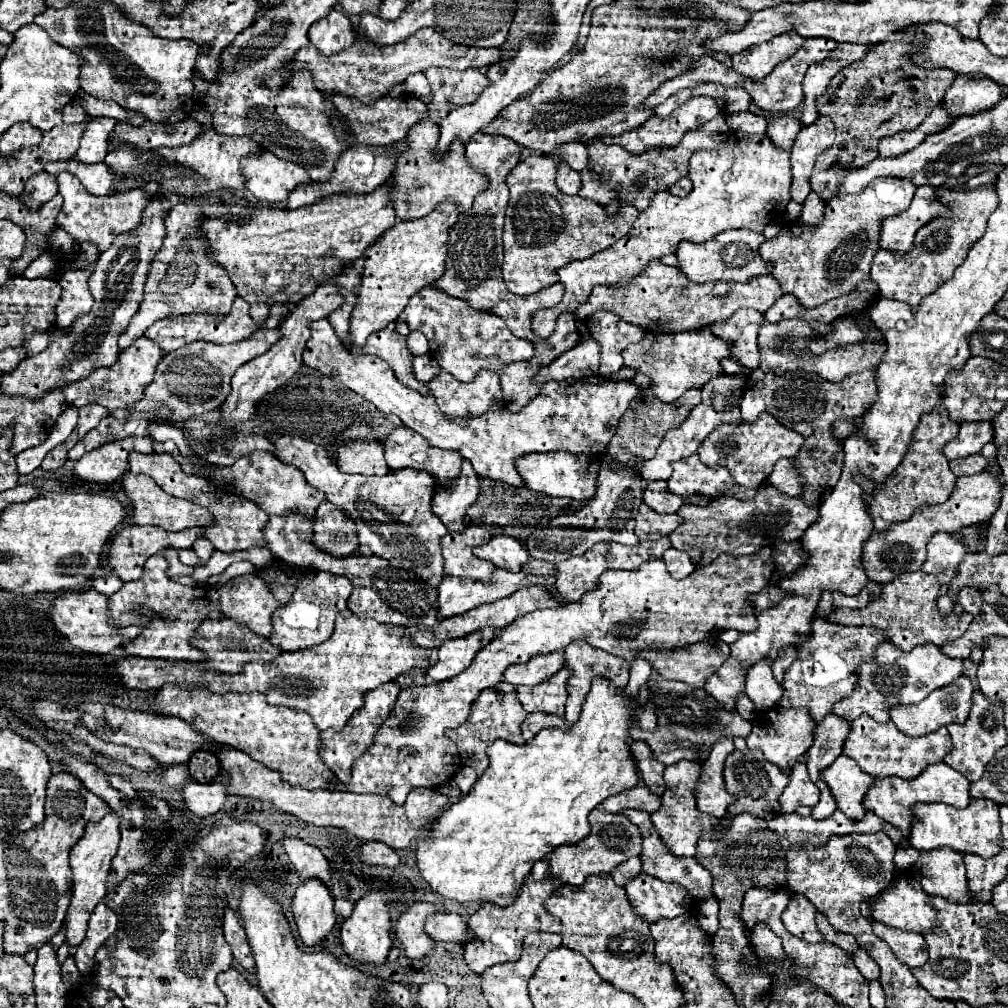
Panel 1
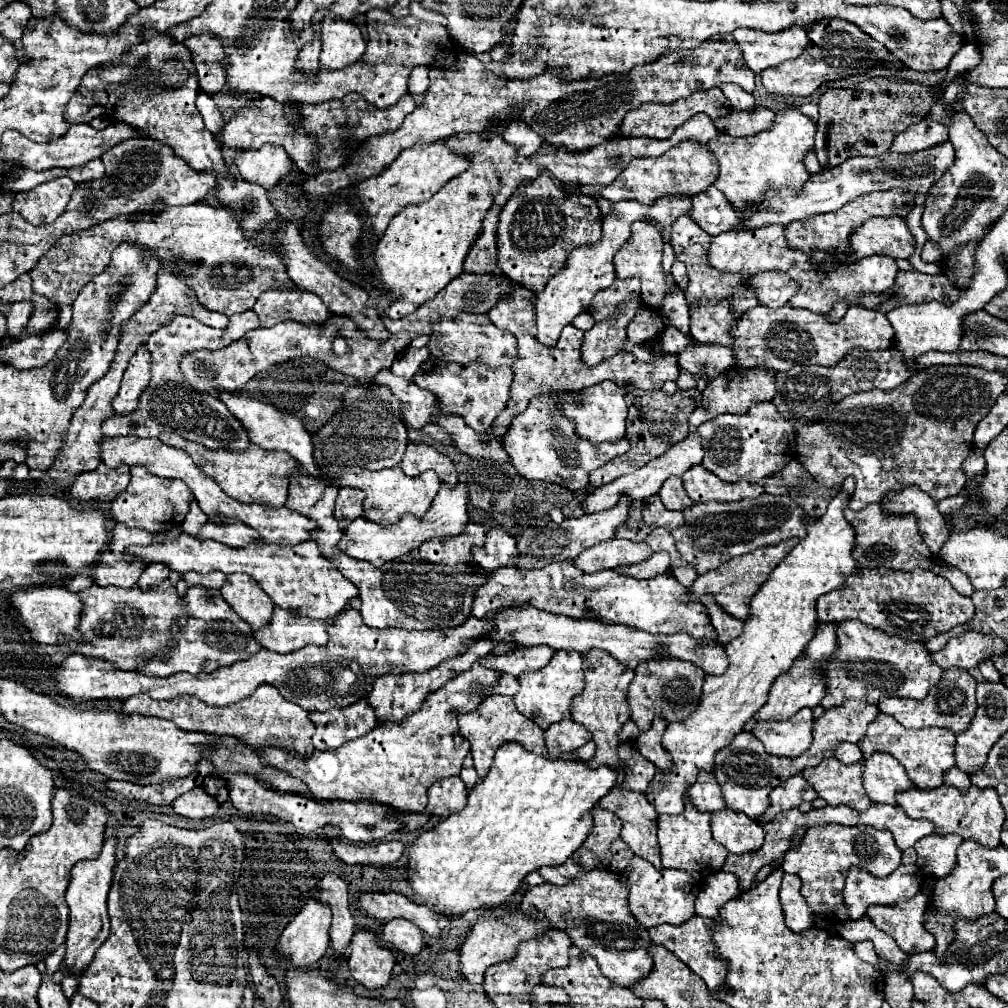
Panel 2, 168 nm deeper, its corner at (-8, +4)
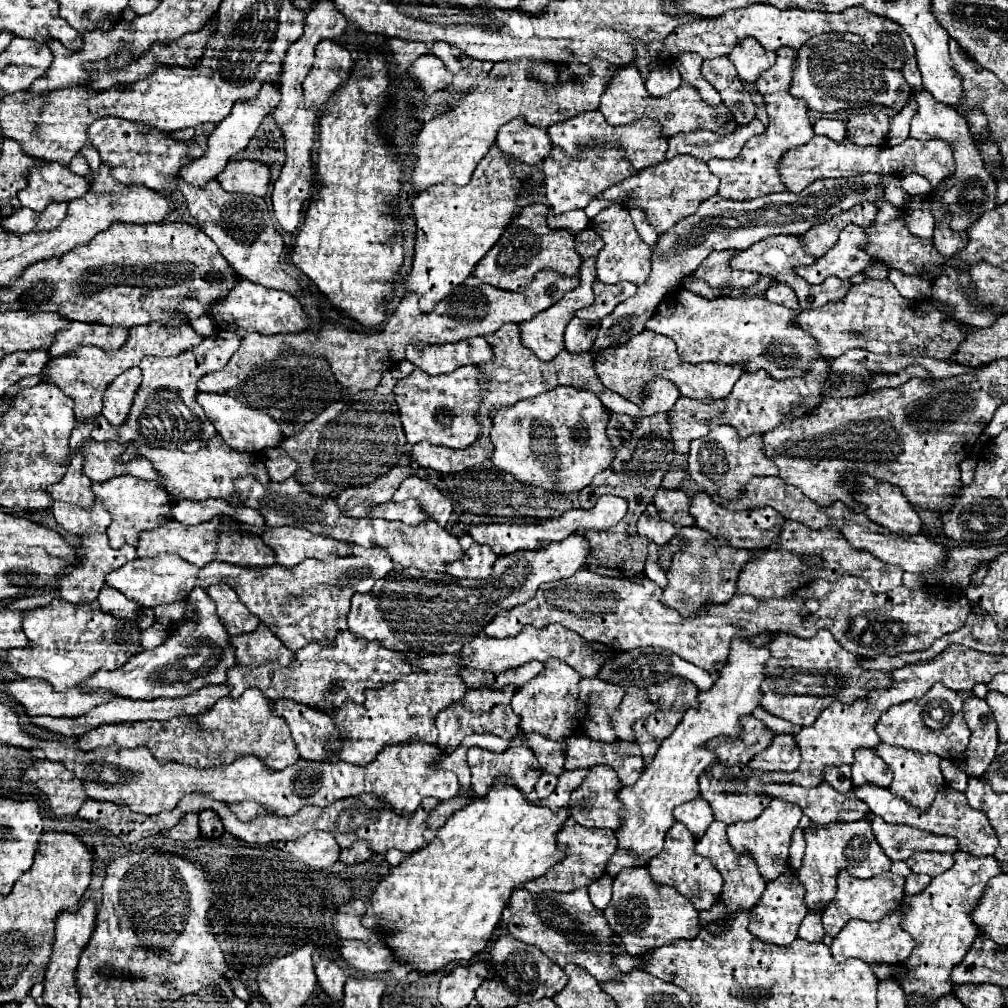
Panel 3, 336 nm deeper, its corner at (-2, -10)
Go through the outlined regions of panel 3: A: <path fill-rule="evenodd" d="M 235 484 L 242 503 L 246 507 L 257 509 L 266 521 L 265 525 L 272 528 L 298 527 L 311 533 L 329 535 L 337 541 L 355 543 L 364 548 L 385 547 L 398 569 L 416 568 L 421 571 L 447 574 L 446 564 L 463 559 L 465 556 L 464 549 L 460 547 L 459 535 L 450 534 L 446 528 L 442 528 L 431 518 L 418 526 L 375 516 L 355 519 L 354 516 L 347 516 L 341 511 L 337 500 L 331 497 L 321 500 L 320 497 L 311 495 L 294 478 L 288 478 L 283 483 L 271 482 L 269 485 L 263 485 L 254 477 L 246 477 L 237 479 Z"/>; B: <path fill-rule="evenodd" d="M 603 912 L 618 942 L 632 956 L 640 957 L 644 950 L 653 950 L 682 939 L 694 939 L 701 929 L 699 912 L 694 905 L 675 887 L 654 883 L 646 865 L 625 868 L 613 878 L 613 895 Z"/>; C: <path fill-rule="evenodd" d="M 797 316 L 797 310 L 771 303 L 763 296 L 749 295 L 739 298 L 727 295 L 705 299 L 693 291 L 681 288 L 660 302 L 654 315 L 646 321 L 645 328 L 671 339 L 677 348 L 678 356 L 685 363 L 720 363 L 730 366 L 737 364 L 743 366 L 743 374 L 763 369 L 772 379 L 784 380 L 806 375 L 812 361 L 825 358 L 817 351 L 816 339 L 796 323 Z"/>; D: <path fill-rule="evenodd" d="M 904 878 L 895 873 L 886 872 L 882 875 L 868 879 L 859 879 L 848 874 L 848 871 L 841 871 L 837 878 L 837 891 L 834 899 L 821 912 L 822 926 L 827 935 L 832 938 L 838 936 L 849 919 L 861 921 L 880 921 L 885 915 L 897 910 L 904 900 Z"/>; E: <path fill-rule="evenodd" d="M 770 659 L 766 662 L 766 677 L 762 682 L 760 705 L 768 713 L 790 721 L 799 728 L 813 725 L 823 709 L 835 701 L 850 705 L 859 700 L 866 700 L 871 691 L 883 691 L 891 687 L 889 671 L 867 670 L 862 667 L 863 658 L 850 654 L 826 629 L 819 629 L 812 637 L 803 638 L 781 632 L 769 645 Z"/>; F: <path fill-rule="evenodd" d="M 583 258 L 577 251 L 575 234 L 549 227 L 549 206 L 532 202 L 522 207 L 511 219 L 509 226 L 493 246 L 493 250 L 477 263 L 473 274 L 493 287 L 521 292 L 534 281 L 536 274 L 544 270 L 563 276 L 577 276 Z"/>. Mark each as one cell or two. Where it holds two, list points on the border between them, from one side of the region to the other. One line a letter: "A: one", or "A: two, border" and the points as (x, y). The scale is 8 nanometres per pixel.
A: one
B: one
C: one
D: one
E: one
F: one

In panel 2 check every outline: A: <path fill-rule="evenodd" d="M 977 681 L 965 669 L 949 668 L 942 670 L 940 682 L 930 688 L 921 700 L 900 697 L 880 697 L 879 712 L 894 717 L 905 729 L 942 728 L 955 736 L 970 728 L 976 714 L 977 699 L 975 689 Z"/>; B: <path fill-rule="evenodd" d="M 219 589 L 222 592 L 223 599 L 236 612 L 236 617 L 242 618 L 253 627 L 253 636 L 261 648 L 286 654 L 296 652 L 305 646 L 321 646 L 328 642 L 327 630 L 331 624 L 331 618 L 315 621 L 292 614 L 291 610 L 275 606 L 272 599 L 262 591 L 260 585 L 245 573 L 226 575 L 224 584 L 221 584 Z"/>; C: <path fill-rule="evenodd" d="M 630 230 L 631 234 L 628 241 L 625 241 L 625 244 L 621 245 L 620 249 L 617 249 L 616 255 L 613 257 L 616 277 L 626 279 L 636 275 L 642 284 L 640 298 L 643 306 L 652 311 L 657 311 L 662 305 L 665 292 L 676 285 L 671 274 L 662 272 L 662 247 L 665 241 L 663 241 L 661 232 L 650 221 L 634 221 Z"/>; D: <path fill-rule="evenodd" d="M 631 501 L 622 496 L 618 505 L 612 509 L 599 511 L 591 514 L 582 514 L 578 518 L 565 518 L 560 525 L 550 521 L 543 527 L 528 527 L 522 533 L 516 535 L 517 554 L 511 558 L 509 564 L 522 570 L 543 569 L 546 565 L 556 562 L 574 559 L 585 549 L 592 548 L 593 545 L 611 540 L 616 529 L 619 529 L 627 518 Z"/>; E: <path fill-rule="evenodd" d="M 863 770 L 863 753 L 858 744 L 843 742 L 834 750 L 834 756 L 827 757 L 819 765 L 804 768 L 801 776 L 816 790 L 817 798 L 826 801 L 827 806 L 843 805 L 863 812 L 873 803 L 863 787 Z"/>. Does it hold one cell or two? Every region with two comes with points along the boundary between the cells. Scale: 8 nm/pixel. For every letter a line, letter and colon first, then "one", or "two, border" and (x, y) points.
A: one
B: two, border (274, 605), (267, 623), (253, 629)
C: one
D: one
E: two, border (833, 757), (843, 764), (862, 761)

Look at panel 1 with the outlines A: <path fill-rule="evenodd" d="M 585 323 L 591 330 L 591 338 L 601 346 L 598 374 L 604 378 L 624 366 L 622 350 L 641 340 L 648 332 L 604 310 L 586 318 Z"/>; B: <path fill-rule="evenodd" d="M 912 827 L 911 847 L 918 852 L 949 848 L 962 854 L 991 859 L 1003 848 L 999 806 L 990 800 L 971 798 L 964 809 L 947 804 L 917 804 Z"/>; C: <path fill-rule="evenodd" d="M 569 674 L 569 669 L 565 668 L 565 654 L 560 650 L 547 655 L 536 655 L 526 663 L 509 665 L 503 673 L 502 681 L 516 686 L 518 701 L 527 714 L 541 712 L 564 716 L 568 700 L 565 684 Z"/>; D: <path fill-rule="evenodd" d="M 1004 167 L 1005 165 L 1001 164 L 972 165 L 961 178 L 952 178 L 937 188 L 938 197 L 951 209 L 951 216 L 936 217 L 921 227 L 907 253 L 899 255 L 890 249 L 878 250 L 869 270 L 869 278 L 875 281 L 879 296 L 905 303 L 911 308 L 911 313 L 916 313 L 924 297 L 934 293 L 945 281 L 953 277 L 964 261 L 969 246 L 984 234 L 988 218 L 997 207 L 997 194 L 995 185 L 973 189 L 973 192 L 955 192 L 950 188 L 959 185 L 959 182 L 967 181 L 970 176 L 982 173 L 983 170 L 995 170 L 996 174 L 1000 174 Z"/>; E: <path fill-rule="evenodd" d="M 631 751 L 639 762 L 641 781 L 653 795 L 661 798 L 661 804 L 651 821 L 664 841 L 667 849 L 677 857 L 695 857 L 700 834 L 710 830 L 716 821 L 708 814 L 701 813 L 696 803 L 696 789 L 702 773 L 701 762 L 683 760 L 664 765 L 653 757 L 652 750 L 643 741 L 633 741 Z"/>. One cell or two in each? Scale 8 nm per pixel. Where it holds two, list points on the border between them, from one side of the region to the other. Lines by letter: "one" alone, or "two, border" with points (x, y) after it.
A: one
B: one
C: two, border (564, 668), (557, 671), (547, 680), (543, 680), (535, 685), (518, 684), (516, 686)
D: one
E: two, border (665, 765), (662, 772), (665, 789), (660, 795), (661, 797)

